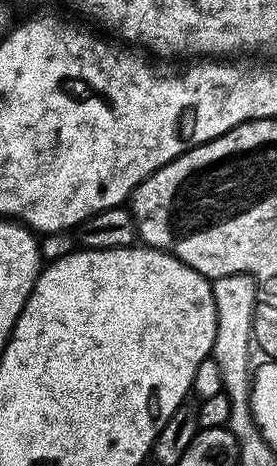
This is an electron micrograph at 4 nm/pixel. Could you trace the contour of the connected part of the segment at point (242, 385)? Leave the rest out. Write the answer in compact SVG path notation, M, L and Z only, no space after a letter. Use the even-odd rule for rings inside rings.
M229 274L213 279L214 299L216 300L216 340L212 357L220 364L222 389L232 404L232 412L240 412L240 404L252 408L250 389L252 387L252 365L250 366L250 348L252 350L253 308L256 303L254 286L256 282L248 274Z

